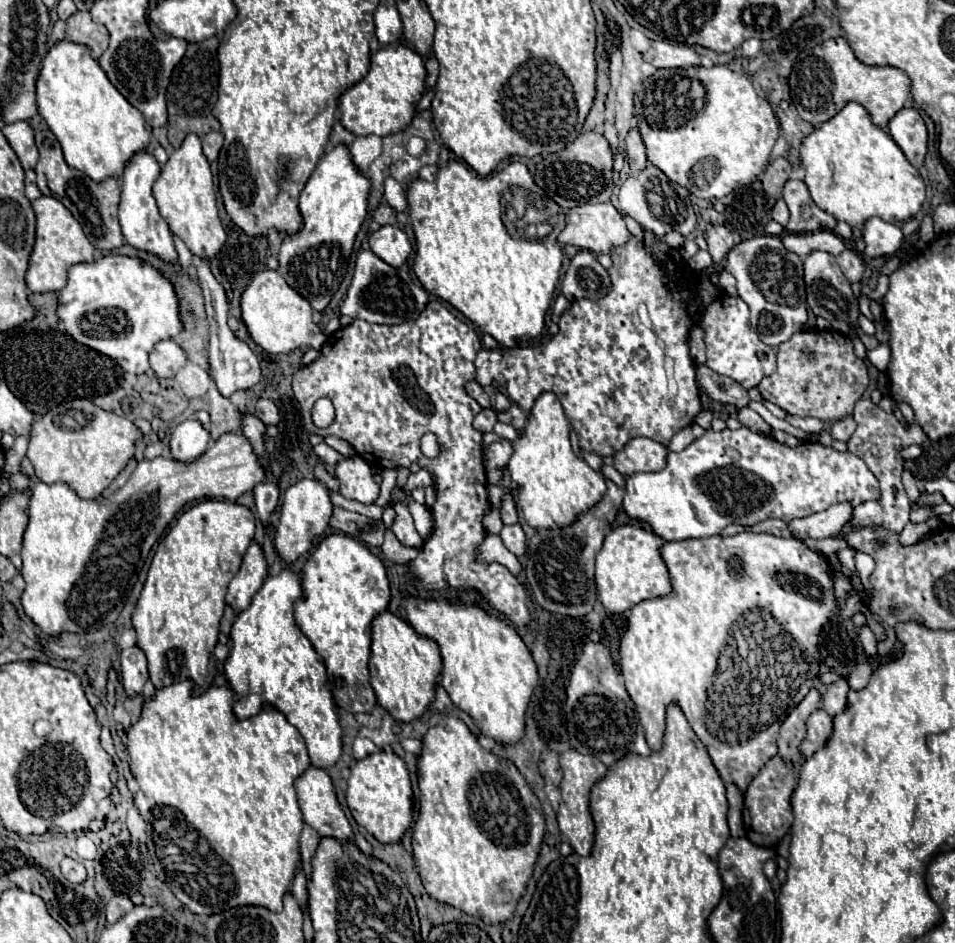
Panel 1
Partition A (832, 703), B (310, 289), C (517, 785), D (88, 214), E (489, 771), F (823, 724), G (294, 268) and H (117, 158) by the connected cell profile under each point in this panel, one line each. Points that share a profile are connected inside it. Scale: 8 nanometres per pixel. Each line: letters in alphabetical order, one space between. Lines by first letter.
A
B G
C E
D
F
H

